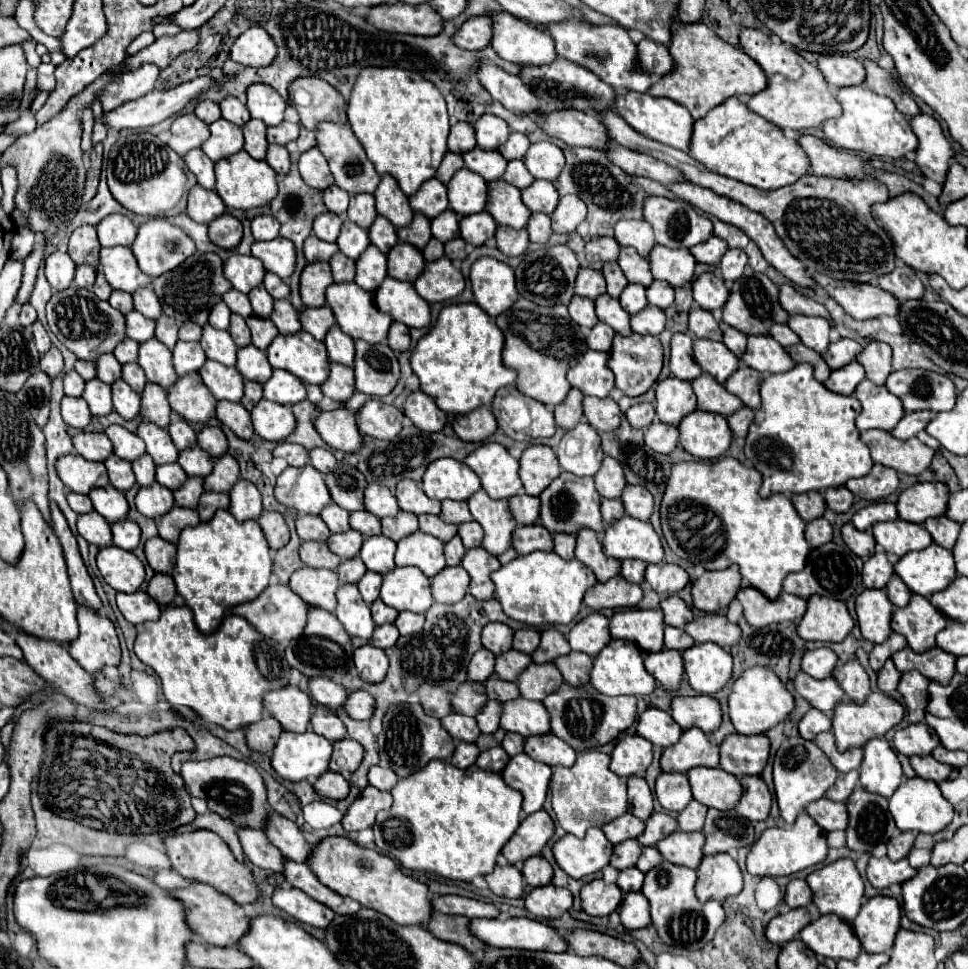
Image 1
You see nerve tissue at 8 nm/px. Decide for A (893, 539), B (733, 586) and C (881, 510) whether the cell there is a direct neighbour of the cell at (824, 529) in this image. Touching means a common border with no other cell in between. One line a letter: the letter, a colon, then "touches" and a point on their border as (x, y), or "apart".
A: apart
B: apart
C: apart

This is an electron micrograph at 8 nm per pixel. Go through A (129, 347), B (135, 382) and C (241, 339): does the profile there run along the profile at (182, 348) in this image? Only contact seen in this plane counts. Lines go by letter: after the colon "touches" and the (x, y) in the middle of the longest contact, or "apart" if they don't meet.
A: apart
B: apart
C: apart

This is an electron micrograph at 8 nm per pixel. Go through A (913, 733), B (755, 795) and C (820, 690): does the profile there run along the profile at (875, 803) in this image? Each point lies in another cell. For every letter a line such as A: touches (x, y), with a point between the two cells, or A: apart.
A: apart
B: apart
C: apart

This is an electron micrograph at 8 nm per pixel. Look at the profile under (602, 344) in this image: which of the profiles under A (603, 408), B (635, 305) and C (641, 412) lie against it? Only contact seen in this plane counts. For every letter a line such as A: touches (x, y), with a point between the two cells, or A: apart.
A: apart
B: apart
C: apart

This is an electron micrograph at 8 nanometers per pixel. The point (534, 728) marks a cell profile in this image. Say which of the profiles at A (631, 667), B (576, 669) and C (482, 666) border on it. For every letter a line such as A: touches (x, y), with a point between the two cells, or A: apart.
A: apart
B: apart
C: apart

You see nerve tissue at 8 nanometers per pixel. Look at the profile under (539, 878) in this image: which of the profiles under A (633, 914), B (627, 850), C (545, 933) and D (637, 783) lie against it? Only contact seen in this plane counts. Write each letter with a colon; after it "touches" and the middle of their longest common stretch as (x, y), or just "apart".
A: apart
B: apart
C: apart
D: apart

